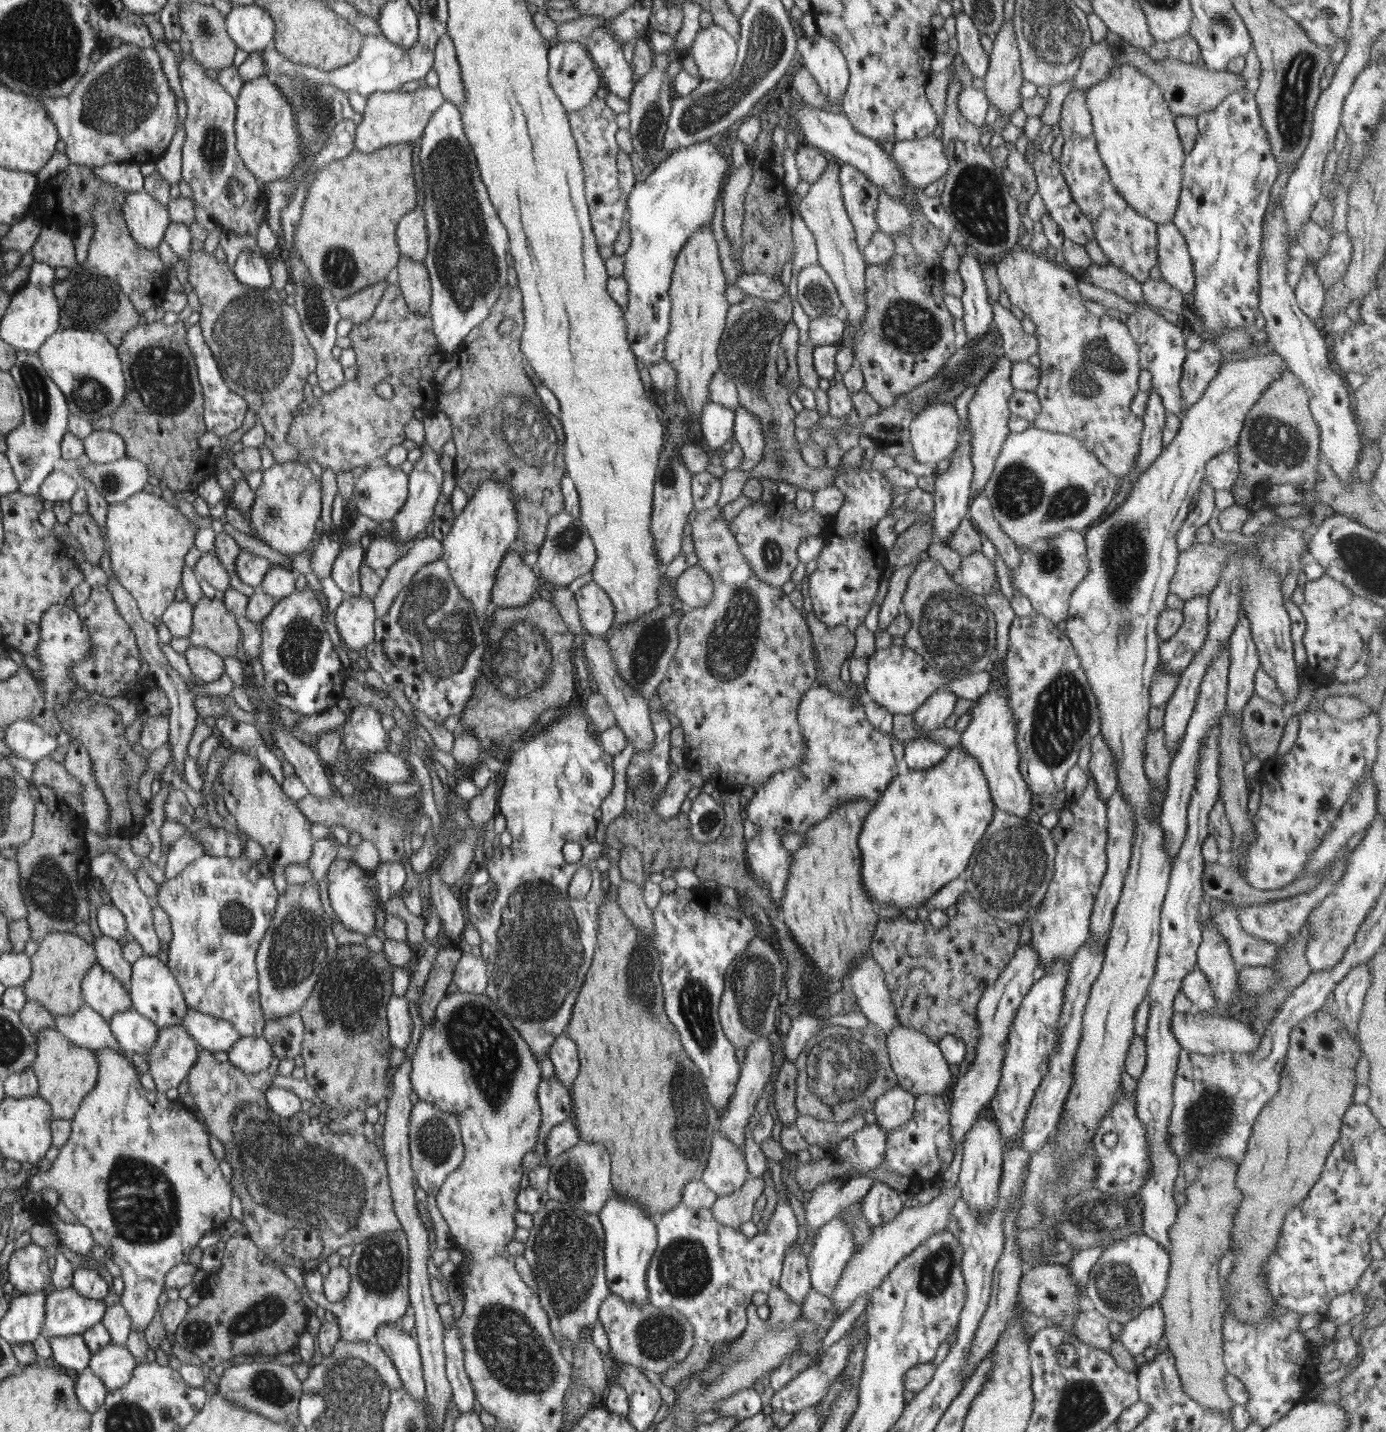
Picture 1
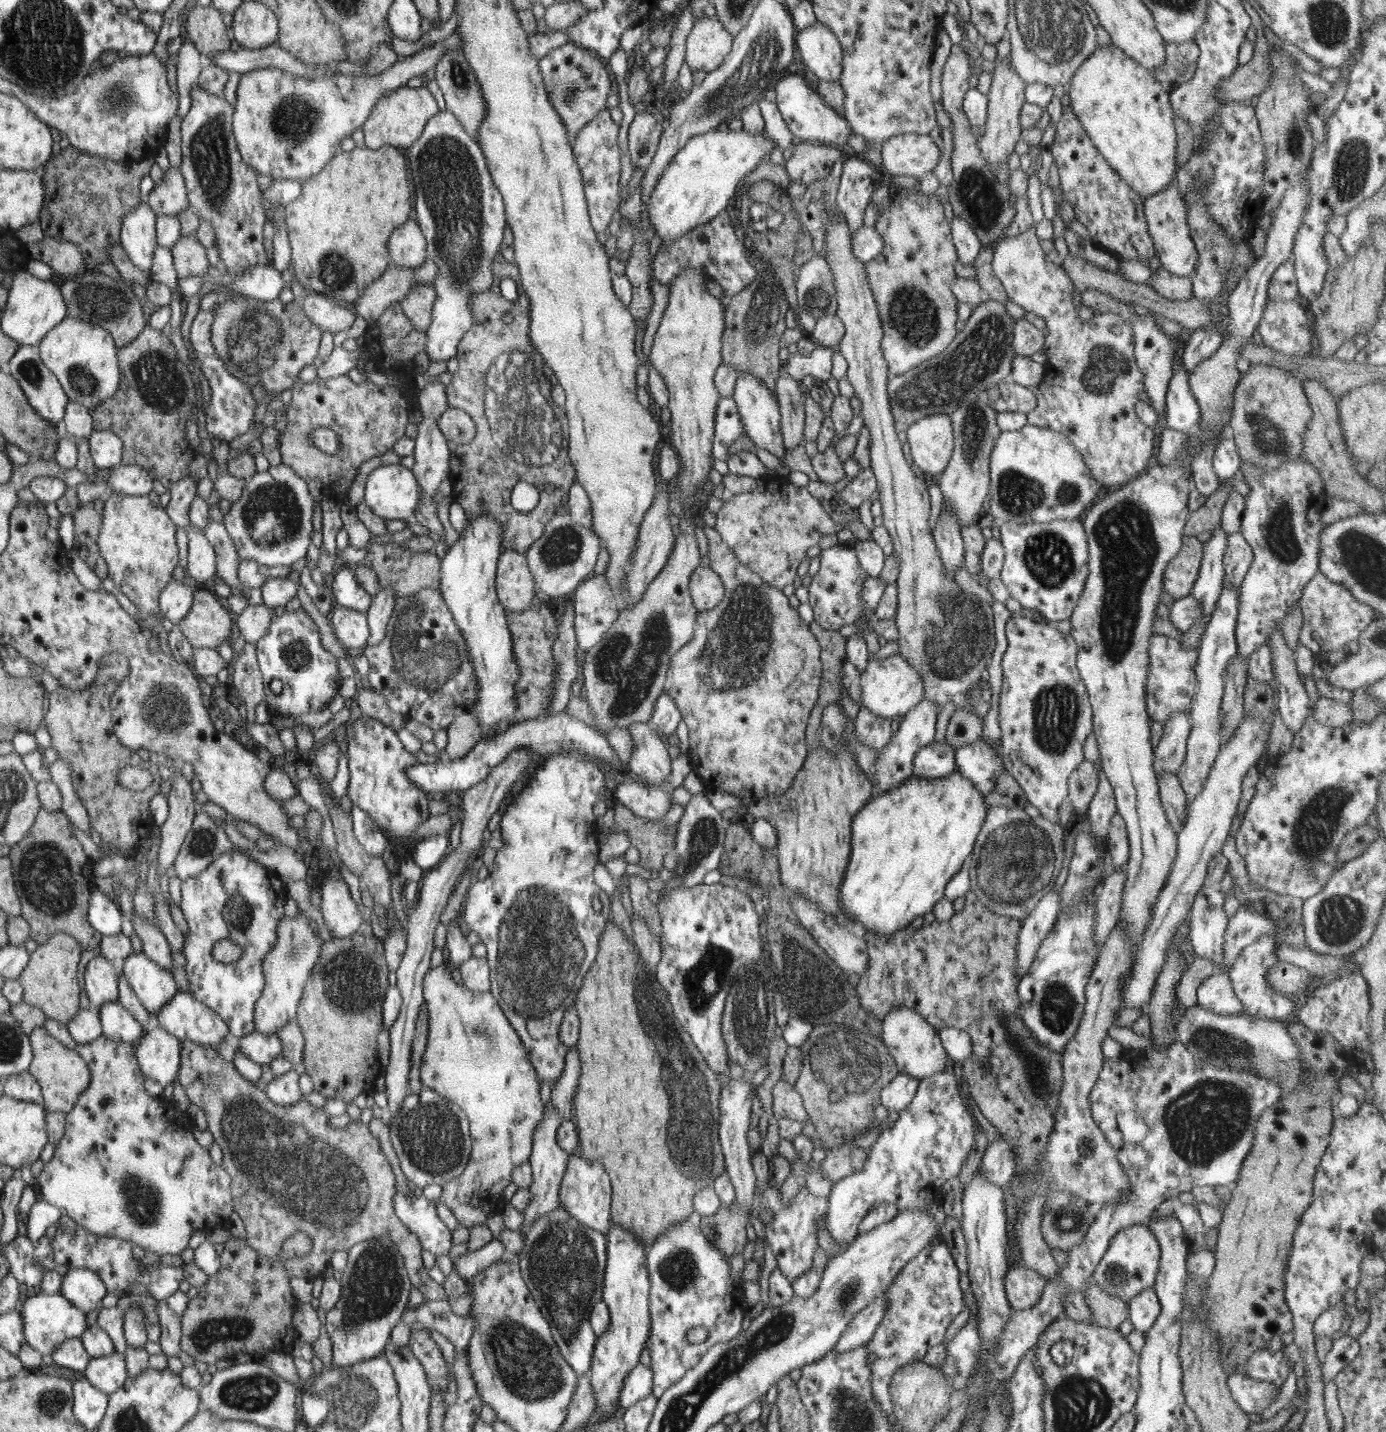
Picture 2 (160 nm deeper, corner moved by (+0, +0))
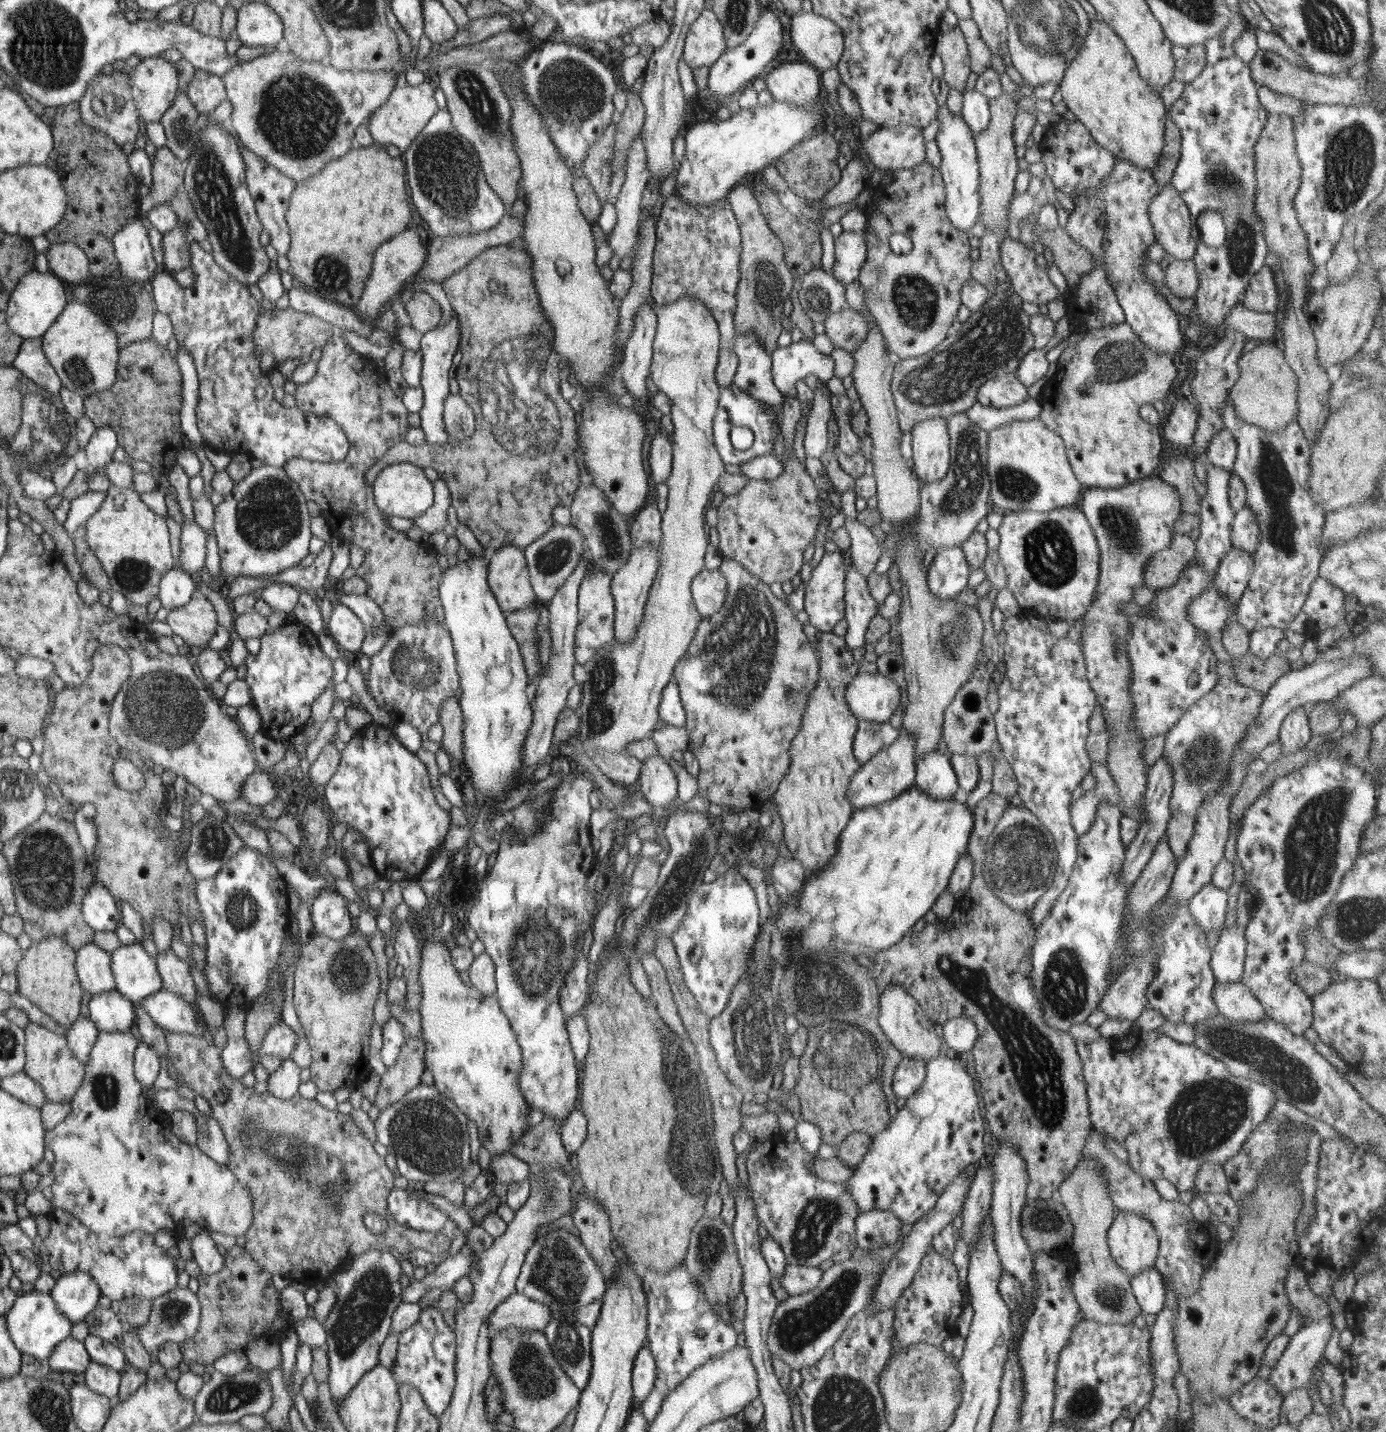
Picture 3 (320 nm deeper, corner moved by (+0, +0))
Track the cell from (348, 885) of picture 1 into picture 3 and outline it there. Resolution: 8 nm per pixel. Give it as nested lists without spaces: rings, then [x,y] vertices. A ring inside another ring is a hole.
[[[325,887],[312,900],[311,916],[313,936],[324,936],[334,940],[350,934],[352,918],[341,894]]]

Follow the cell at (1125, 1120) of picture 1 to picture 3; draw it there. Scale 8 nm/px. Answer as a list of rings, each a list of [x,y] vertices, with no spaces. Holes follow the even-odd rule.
[[[1136,1022],[1131,1026],[1131,1030],[1125,1036],[1116,1040],[1092,1040],[1091,1042],[1076,1041],[1077,1053],[1082,1061],[1083,1075],[1087,1084],[1088,1112],[1090,1121],[1093,1124],[1093,1130],[1096,1132],[1104,1131],[1108,1136],[1121,1145],[1129,1152],[1129,1166],[1136,1174],[1139,1174],[1144,1180],[1150,1179],[1152,1182],[1158,1178],[1166,1178],[1176,1186],[1178,1192],[1192,1190],[1195,1192],[1195,1180],[1197,1170],[1200,1165],[1206,1161],[1223,1164],[1241,1149],[1244,1141],[1252,1134],[1253,1128],[1263,1122],[1270,1113],[1274,1112],[1274,1104],[1277,1100],[1276,1093],[1268,1088],[1268,1085],[1253,1081],[1249,1077],[1233,1075],[1224,1061],[1204,1052],[1194,1043],[1178,1043],[1176,1040],[1159,1033],[1159,1030],[1146,1031],[1139,1027]]]

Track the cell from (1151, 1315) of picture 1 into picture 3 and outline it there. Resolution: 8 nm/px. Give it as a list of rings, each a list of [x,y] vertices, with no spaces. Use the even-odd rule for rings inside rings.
[[[1155,1266],[1131,1278],[1132,1292],[1142,1307],[1142,1315],[1158,1315],[1162,1312],[1167,1297],[1163,1281],[1163,1276]]]

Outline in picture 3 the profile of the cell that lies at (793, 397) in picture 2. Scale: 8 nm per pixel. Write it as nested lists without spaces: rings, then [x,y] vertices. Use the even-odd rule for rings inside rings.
[[[794,452],[778,478],[749,479],[741,492],[724,497],[717,510],[721,554],[740,563],[766,585],[788,582],[800,572],[804,563],[802,554],[825,517],[818,507],[818,490],[813,478]]]

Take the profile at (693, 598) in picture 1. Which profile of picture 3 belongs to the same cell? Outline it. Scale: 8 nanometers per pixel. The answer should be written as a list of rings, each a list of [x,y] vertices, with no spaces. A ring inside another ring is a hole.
[[[702,569],[692,581],[691,595],[704,618],[716,614],[724,606],[728,592],[726,577],[719,569]]]

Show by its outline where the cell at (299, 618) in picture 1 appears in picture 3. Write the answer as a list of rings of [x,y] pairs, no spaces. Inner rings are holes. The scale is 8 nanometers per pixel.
[[[301,622],[279,623],[272,633],[260,638],[260,650],[257,654],[249,653],[246,657],[245,681],[251,690],[252,705],[258,711],[262,724],[260,730],[276,741],[286,741],[301,732],[308,718],[311,718],[312,703],[332,682],[332,660],[326,658],[318,646],[318,638],[312,630]]]

